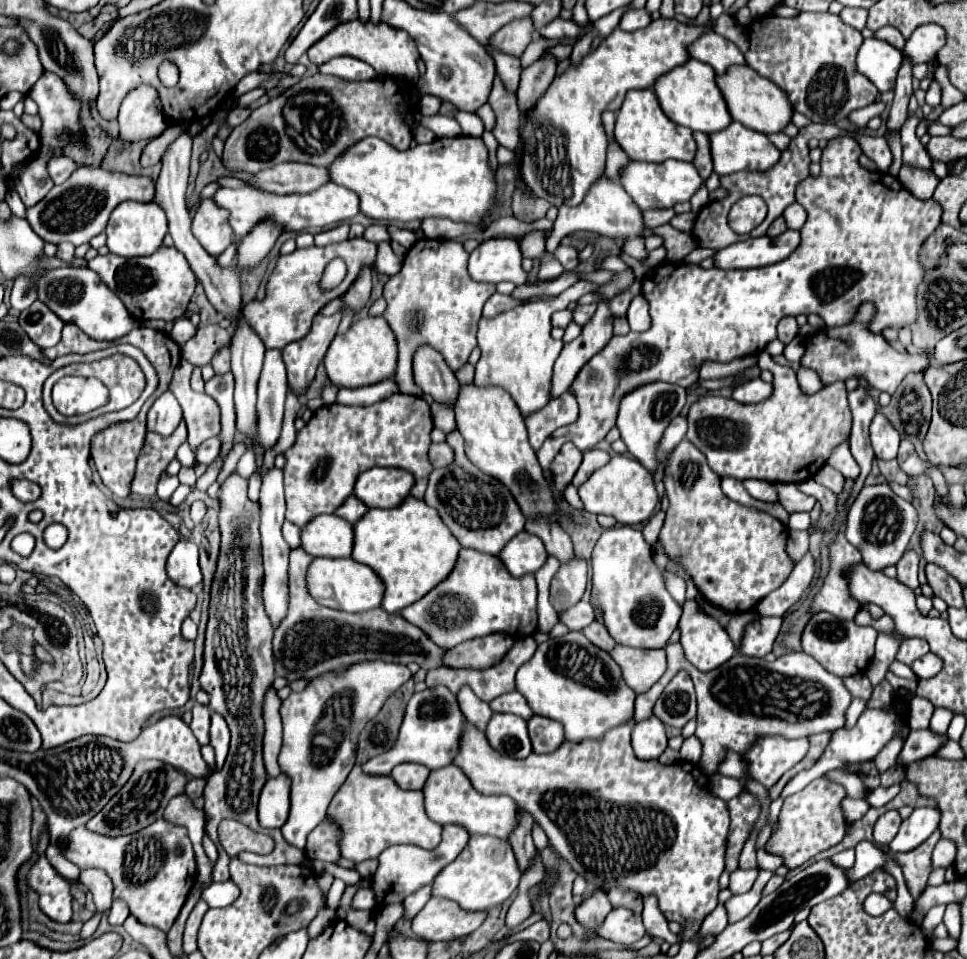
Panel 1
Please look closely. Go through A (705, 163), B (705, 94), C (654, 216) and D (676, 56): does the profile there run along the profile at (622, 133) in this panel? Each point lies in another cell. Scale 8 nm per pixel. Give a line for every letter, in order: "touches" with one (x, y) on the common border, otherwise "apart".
A: touches (696, 146)
B: touches (667, 115)
C: apart
D: touches (629, 91)

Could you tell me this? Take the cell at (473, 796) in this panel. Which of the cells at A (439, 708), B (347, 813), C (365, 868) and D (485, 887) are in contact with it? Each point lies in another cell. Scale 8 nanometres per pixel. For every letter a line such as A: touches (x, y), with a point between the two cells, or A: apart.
A: touches (442, 767)
B: touches (426, 810)
C: apart
D: touches (490, 835)

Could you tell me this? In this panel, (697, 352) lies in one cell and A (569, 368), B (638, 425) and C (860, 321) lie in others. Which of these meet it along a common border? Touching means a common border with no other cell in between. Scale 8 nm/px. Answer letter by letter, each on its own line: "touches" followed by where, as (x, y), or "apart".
A: touches (587, 361)
B: touches (642, 384)
C: touches (855, 311)

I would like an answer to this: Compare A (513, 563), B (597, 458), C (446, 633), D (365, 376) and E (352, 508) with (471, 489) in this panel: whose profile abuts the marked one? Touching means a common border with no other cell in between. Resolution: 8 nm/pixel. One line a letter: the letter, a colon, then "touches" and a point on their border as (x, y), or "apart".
A: touches (511, 539)
B: apart
C: touches (479, 551)
D: apart
E: apart

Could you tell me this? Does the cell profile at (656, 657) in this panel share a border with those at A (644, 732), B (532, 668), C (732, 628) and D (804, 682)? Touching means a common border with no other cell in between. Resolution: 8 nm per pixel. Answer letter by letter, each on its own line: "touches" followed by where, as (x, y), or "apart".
A: apart
B: touches (622, 674)
C: apart
D: touches (660, 676)

